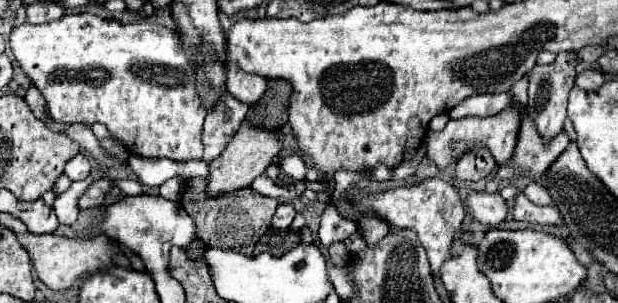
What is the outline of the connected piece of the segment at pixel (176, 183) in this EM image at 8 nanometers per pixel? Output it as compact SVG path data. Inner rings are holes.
M171 177L159 187L159 195L163 199L179 199L183 191L183 179L181 177Z

